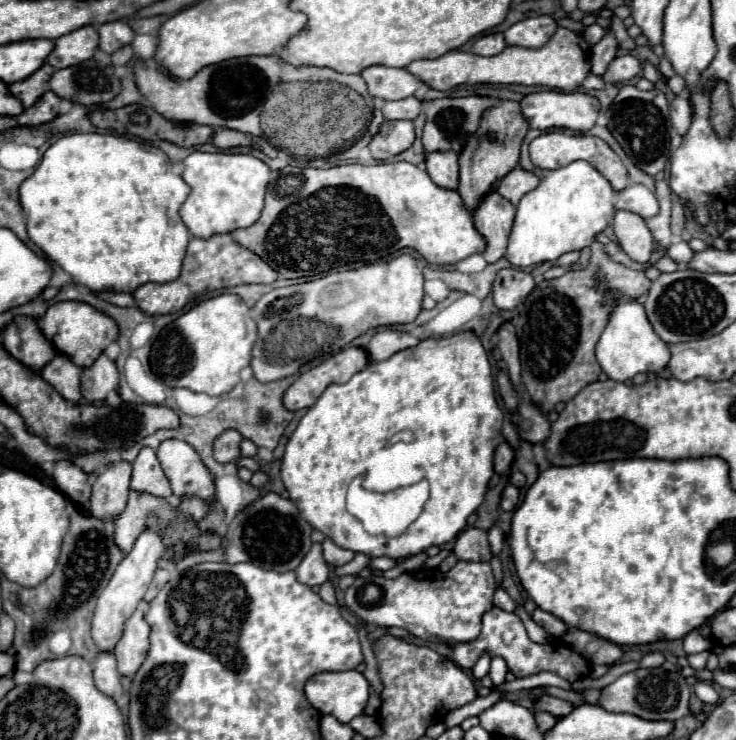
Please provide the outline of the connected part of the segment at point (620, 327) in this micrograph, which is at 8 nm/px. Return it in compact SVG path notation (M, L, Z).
M617 293L617 305L611 311L609 323L597 343L597 361L601 365L601 369L607 373L609 379L613 381L629 381L633 379L637 373L655 373L659 375L661 371L667 369L667 363L671 359L669 347L665 345L665 341L661 341L657 337L657 333L653 333L653 327L649 325L647 317L645 317L645 309L643 305L639 305L637 301L629 301L625 297L621 297Z

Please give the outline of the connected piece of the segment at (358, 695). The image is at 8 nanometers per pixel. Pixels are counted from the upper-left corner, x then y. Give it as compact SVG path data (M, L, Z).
M359 671L317 673L305 683L305 695L321 715L333 715L337 721L349 723L365 711L369 681Z

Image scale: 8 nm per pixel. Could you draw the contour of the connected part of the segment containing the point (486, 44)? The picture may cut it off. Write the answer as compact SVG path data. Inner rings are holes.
M491 33L491 35L483 35L473 43L473 53L475 55L497 55L507 47L503 33Z

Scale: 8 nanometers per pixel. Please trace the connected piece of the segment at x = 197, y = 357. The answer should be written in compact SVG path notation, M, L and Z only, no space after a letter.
M223 293L195 305L159 333L151 349L151 359L149 359L151 371L169 387L187 387L195 393L221 397L239 381L239 371L249 365L251 347L255 339L257 339L257 327L249 315L249 307L243 303L239 295Z

